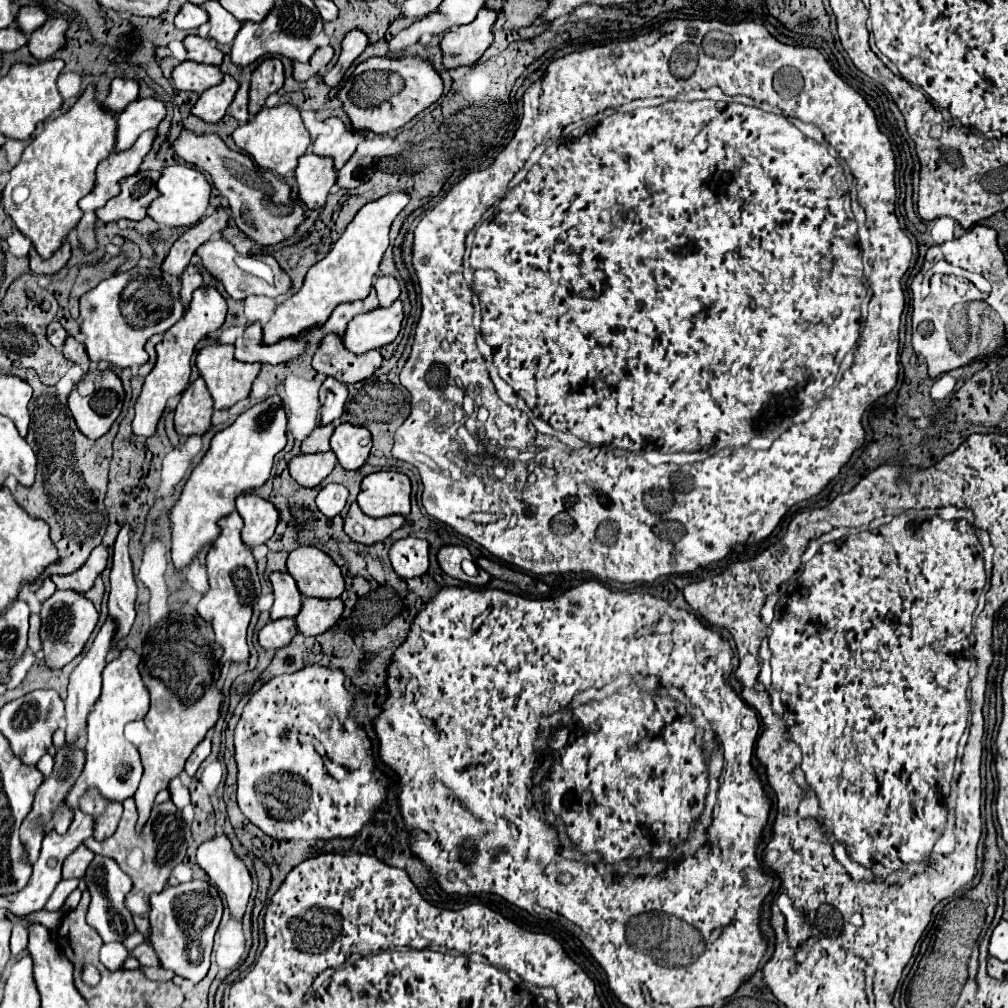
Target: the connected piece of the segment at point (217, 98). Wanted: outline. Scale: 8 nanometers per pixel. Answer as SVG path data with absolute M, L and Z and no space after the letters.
M224 76L224 80L214 86L214 88L208 88L200 100L194 104L194 108L190 110L192 116L198 116L200 120L204 122L210 122L210 124L216 124L218 120L224 118L228 106L232 104L234 100L234 94L238 90L238 82L232 78L232 76Z

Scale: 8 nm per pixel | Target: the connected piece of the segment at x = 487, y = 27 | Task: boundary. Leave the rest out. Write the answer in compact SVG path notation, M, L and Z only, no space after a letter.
M482 8L476 20L468 26L454 26L442 38L444 66L472 66L492 44L492 24L496 22L496 12L490 8Z

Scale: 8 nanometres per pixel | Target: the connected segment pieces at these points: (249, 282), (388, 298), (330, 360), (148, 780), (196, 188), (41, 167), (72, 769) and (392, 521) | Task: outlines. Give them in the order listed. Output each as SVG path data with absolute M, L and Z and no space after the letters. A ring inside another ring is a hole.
M218 238L218 240L208 240L206 244L202 244L202 246L198 248L198 256L200 256L200 260L202 260L202 266L204 266L218 282L224 284L226 292L228 292L234 300L244 300L244 298L248 298L248 296L252 296L252 294L260 294L260 296L268 296L268 298L284 298L284 296L290 294L290 288L292 288L290 276L288 276L288 274L278 266L278 262L276 262L272 256L268 256L268 254L266 254L266 264L268 264L268 266L272 268L272 272L274 272L274 280L272 280L272 282L266 282L266 280L260 280L260 278L256 278L256 276L252 276L252 274L248 274L248 272L242 272L242 270L236 266L236 262L234 262L234 258L236 258L234 246L232 246L230 242L226 242L226 240L222 240L222 238Z
M382 276L382 278L378 278L376 284L374 284L374 288L378 292L380 306L390 306L400 296L400 284L398 284L398 280L394 276Z
M326 334L312 358L312 368L320 374L334 376L344 384L360 382L372 376L382 364L382 356L378 350L370 350L364 354L348 352L338 334Z
M182 604L178 612L170 612L168 620L146 636L140 674L150 690L150 712L146 714L144 724L152 734L152 742L138 746L144 762L144 776L134 794L140 812L138 832L150 816L156 794L168 788L168 782L184 770L188 756L220 716L224 700L224 694L216 686L220 676L220 656L222 646L214 640L210 624L200 618L196 608L190 604Z
M168 166L162 176L156 182L156 188L160 192L160 196L156 200L150 202L148 206L148 216L162 226L170 226L170 228L180 228L180 226L192 226L196 224L208 204L210 204L210 184L204 178L204 174L196 168L190 166Z
M90 84L66 114L44 122L40 136L26 146L20 162L12 168L10 182L2 192L2 206L14 220L16 228L34 242L42 258L50 258L82 218L78 202L94 188L96 164L102 158L108 158L114 150L116 128L116 114L104 110L96 100L96 86ZM18 184L30 188L30 196L22 204L14 204L12 200L12 190Z
M66 744L62 748L56 750L56 756L54 756L54 770L48 778L44 778L42 786L38 788L36 792L36 800L34 800L34 806L32 806L32 812L26 816L26 820L22 822L20 826L20 836L22 836L22 842L26 846L26 852L28 852L28 860L30 862L36 862L38 854L40 854L40 844L42 844L42 828L44 824L50 820L50 816L54 814L54 808L58 808L58 804L66 798L66 794L70 792L70 788L74 786L74 782L78 780L78 776L82 774L82 768L84 768L84 748L78 746L78 744Z
M350 504L348 514L344 518L344 532L360 544L376 544L388 538L394 530L398 530L406 522L404 516L384 516L384 518L370 518L366 516L358 504Z

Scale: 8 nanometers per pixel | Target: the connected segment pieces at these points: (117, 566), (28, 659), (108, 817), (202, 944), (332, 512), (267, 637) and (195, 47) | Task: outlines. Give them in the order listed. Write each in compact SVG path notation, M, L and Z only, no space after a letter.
M124 524L118 532L112 556L112 570L110 570L110 598L108 598L108 612L118 620L118 632L114 642L128 636L132 622L134 622L134 600L136 600L136 582L132 576L132 562L128 558L128 532L130 526Z
M27 653L22 660L20 660L10 671L10 681L7 684L7 689L14 689L25 678L28 670L33 666L36 661L32 653Z
M96 788L86 790L86 794L80 798L80 810L94 818L92 836L96 840L104 840L104 838L112 836L122 818L122 804L106 800L102 794L98 794Z
M186 882L168 886L158 894L150 896L150 944L158 956L162 968L172 970L198 984L210 968L210 952L216 928L222 918L222 900L218 890L208 882Z
M328 484L328 486L324 486L318 492L318 496L316 496L316 508L326 518L334 518L346 506L346 498L348 498L348 490L342 484Z
M280 618L268 622L260 632L258 632L258 644L264 650L278 650L290 644L290 640L296 636L294 620L292 618Z
M188 36L184 40L184 46L188 50L188 60L192 62L200 62L200 64L214 64L220 66L224 54L212 46L212 42L208 38L200 38L200 36Z

